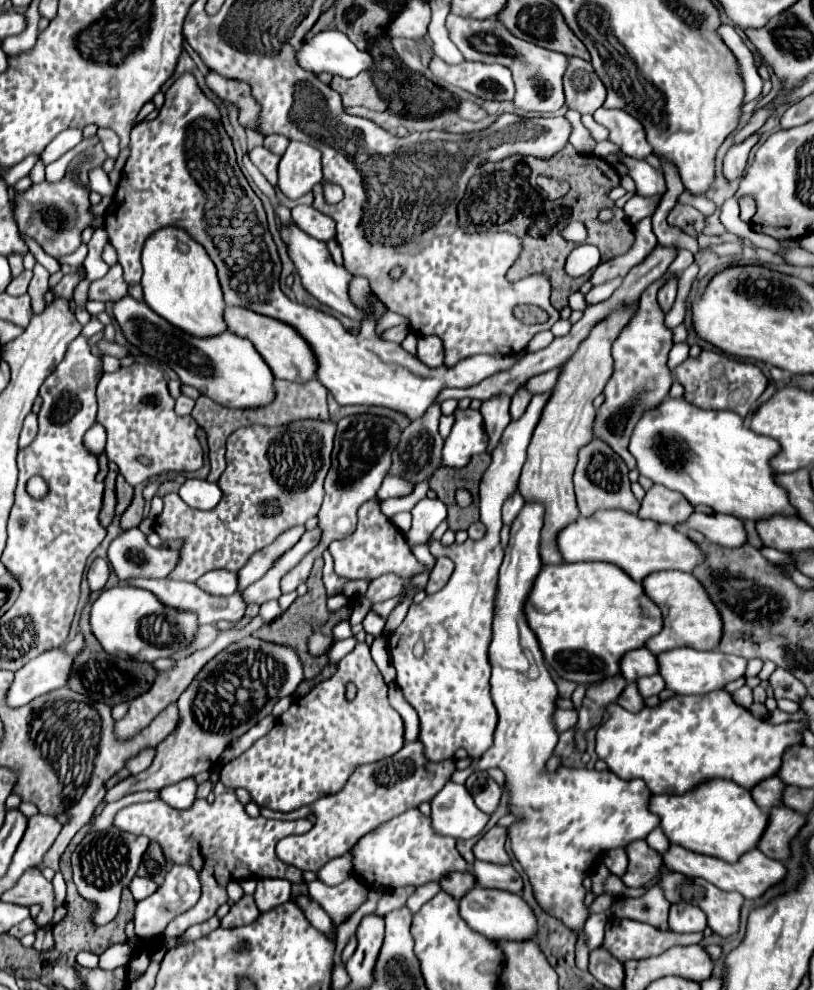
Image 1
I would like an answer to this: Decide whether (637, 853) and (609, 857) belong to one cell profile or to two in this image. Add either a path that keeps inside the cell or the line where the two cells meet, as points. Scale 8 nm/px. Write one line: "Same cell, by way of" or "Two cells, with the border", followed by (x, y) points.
Two cells, with the border (621, 877), (626, 873), (628, 867), (628, 857), (624, 849)

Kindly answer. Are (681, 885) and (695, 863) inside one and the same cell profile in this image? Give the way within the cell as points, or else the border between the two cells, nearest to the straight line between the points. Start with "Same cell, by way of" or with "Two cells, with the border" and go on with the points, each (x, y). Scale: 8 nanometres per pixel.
Two cells, with the border (669, 871), (679, 872), (684, 874), (684, 876), (692, 878), (707, 880), (711, 885), (716, 886), (720, 890), (739, 892), (745, 899)

